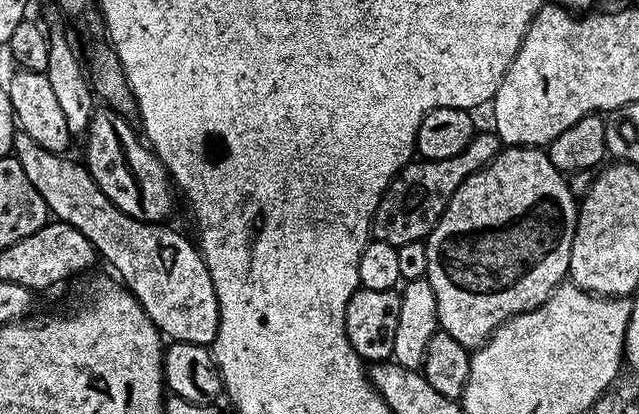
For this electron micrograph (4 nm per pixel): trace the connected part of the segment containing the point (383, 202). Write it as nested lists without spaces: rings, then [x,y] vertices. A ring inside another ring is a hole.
[[[478,131],[470,143],[466,143],[464,150],[458,155],[450,155],[450,159],[409,161],[382,195],[372,220],[372,237],[394,246],[425,240],[428,232],[438,223],[446,203],[450,203],[454,191],[458,191],[458,187],[462,187],[470,175],[486,168],[498,156],[501,148],[502,142],[495,132]]]

